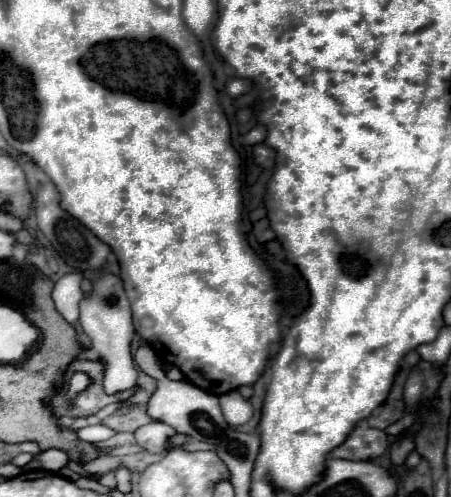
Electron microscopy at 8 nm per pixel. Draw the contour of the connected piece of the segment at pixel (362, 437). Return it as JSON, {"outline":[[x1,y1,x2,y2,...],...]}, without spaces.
{"outline":[[359,424,349,438,335,448,329,456,331,458,345,458,345,460,371,460,381,456,389,446,387,434,379,428,371,428,367,424]]}

